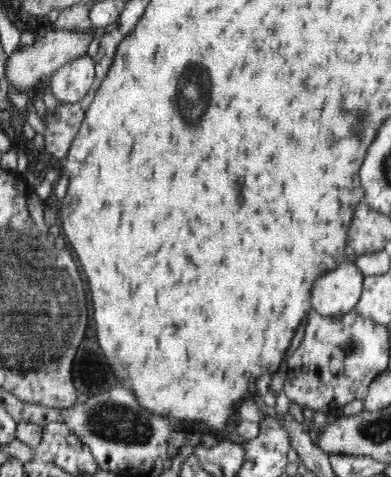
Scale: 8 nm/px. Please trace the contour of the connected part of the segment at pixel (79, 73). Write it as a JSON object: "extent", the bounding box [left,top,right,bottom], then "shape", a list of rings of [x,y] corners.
{"extent":[50,54,96,102],"shape":[[[88,54],[63,65],[50,79],[55,98],[63,102],[79,101],[87,95],[96,77],[94,58]]]}

